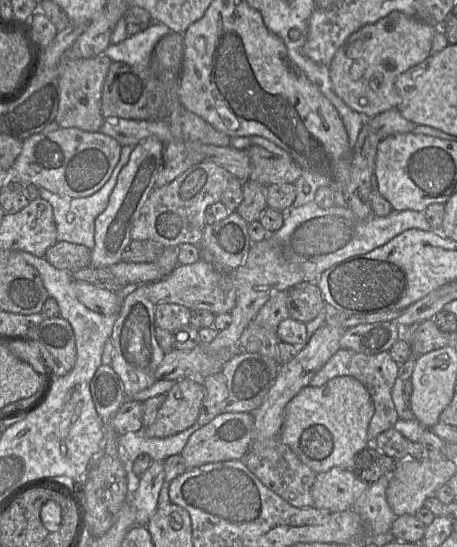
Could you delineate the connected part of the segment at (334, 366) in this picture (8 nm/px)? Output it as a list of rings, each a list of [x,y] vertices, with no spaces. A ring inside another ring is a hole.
[[[340,348],[330,359],[316,372],[310,380],[309,386],[319,387],[337,376],[353,376],[359,380],[367,389],[374,404],[374,414],[368,426],[368,439],[370,444],[383,431],[393,428],[399,419],[392,400],[391,391],[395,380],[399,374],[399,364],[397,364],[388,351],[382,351],[377,354],[364,354],[352,349]]]

